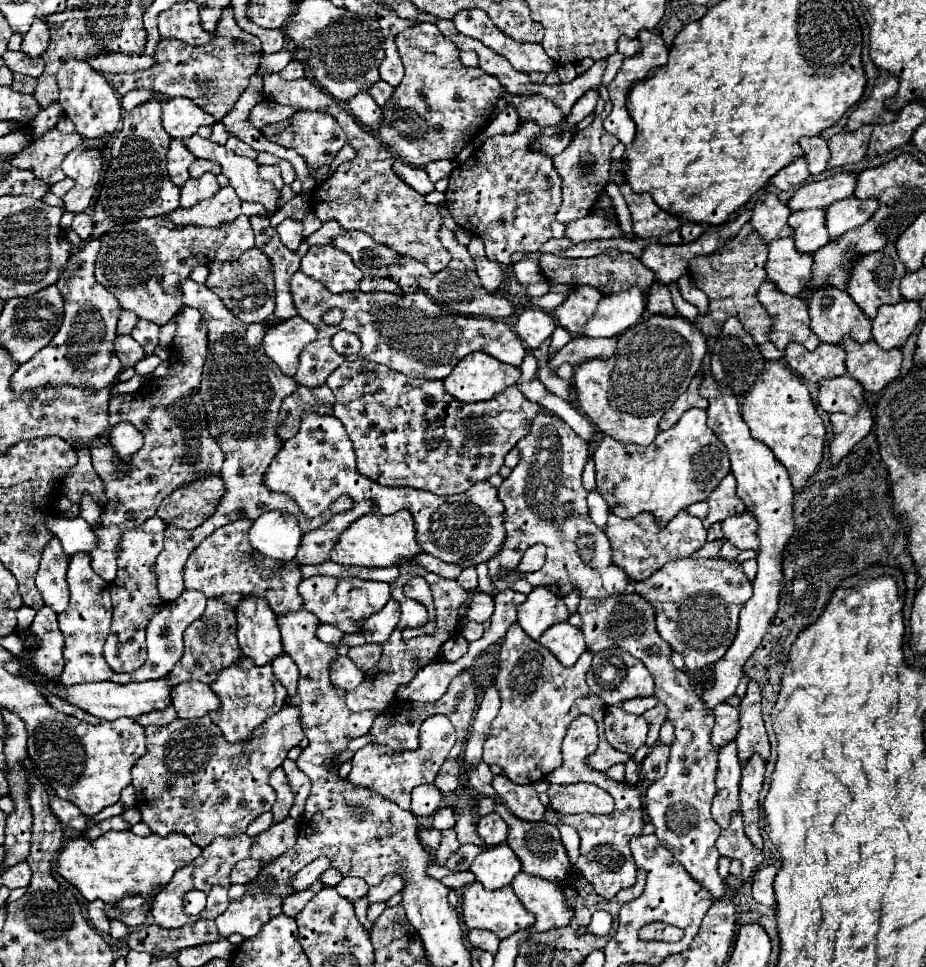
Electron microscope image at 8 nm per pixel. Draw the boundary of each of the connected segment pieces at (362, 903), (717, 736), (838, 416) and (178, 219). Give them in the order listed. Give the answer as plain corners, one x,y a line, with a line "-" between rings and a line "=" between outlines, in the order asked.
359,899
357,903
353,903
355,905
355,913
357,913
357,919
365,925
365,929
367,931
371,931
373,929
373,921
369,921
367,919
367,907
369,907
369,901
367,899
=
723,703
713,709
715,713
715,727
711,731
711,743
721,749
727,741
735,741
739,733
739,711
737,707
=
865,401
859,415
849,417
845,413
833,413
831,425
833,425
833,439
829,443
829,457
831,465
837,465
839,459
843,459
871,429
873,423
873,411
871,405
=
231,185
221,187
215,197
209,197
205,201
199,201
195,207
189,209
175,209
167,215
169,221
175,221
175,225
197,225
197,227
219,227
223,223
231,223
239,215
267,215
263,205
259,203
243,203
235,195
235,189

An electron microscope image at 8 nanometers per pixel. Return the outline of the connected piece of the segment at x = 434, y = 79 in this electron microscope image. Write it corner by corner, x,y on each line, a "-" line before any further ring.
417,23
405,29
397,35
395,43
405,65
405,77
383,107
379,137
403,163
425,167
431,161
455,159
473,135
485,129
507,105
517,109
519,123
531,119
539,127
546,127
543,135
551,136
561,131
565,115
553,101
541,95
525,98
509,93
497,77
483,69
463,67
459,49
455,49
453,41
443,37
433,23

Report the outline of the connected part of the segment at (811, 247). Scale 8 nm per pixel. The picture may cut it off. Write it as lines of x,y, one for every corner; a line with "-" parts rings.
803,209
791,213
787,223
795,231
793,239
799,253
815,253
829,241
823,209

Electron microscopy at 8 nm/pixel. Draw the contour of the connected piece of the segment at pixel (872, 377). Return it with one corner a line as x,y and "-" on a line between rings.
845,337
841,343
847,351
847,373
861,383
861,387
869,393
879,393
891,381
899,377
901,369
901,349
883,351
873,339
865,345
855,343
851,337

